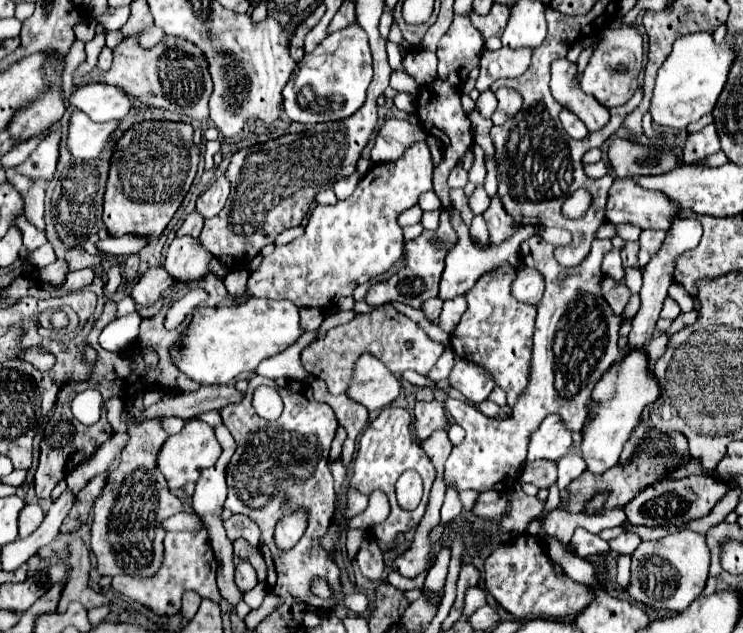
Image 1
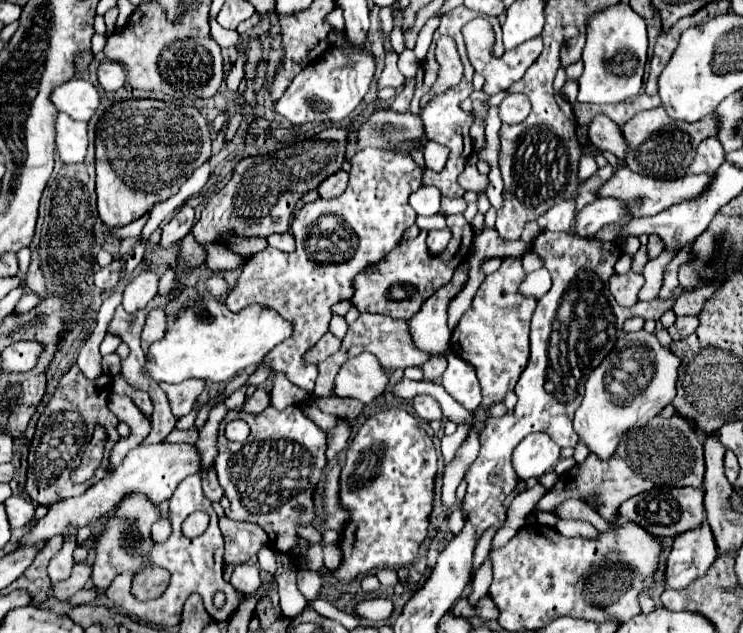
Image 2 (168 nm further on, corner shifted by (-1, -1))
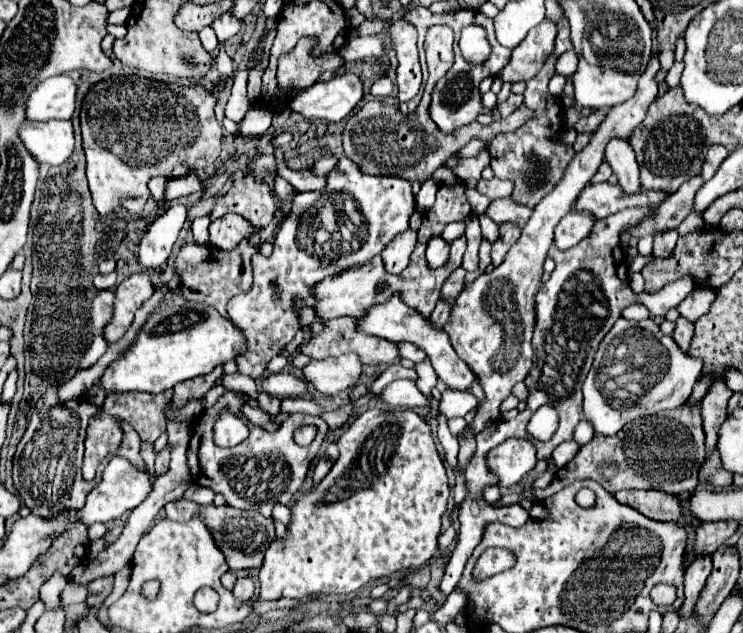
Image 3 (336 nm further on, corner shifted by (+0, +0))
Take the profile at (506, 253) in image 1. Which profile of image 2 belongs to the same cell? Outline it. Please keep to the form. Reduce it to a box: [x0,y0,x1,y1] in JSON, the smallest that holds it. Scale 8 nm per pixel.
[409,260,469,354]

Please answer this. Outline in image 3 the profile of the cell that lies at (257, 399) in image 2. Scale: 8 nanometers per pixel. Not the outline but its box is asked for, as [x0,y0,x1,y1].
[258,391,280,417]

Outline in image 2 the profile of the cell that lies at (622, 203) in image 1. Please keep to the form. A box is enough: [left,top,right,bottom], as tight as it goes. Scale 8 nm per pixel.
[573,198,631,236]

